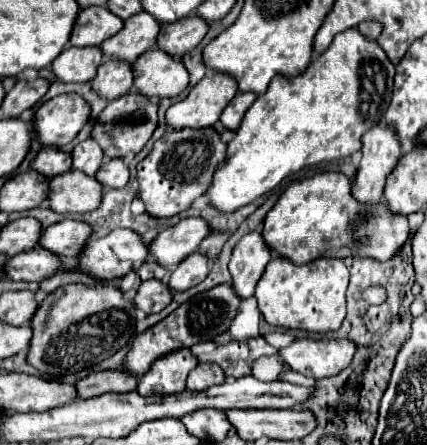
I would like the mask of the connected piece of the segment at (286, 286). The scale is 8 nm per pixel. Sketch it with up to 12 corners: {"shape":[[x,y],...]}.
{"shape":[[274,257],[254,297],[270,325],[336,331],[342,259]]}

